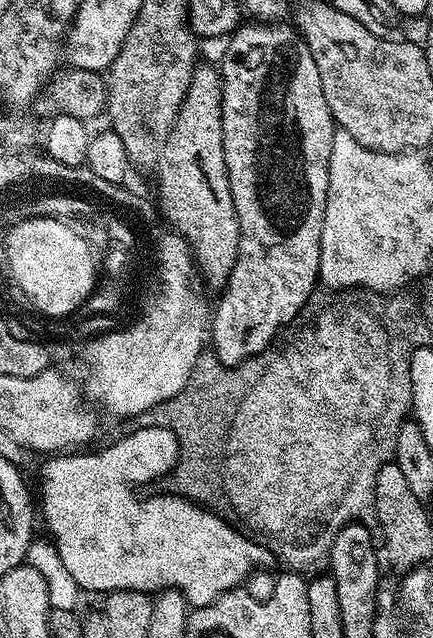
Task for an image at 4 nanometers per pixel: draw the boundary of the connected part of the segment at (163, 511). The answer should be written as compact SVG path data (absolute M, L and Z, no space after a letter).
M94 451L84 452L83 457L66 456L70 455L54 455L43 460L46 462L42 465L40 513L46 516L49 536L58 546L65 570L87 594L105 595L116 589L131 589L154 595L164 589L179 589L187 599L198 597L198 605L207 605L222 593L239 588L250 568L268 557L261 544L249 541L252 539L226 518L203 509L196 502L173 491L167 491L163 497L146 497L143 501L134 494L137 492L133 488L112 487L102 493L102 461L94 461Z

